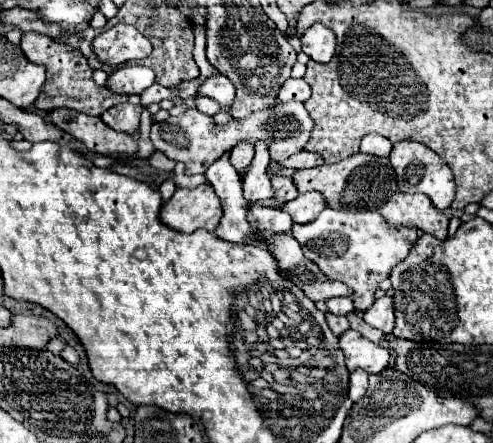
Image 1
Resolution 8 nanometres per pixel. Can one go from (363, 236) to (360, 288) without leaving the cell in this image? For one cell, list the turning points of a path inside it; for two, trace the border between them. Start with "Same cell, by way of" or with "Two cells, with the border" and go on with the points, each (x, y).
Same cell, by way of (362, 261)

